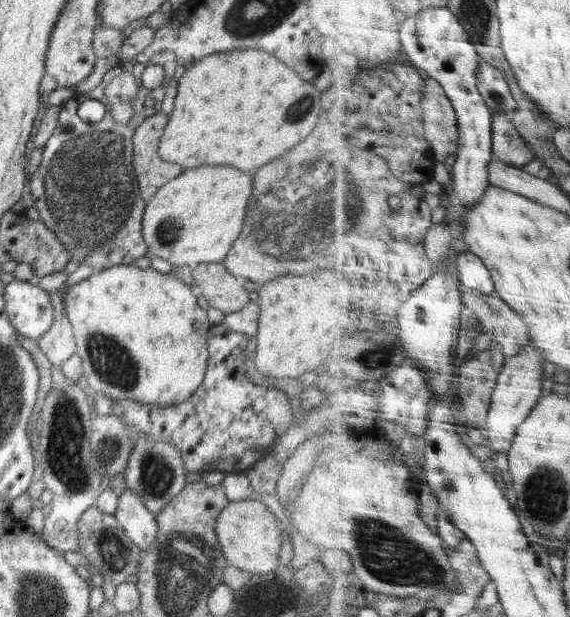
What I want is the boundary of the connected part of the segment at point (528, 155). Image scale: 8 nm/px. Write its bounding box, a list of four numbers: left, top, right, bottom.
[493,113,538,167]

